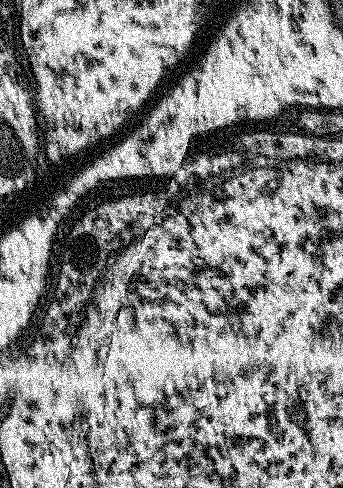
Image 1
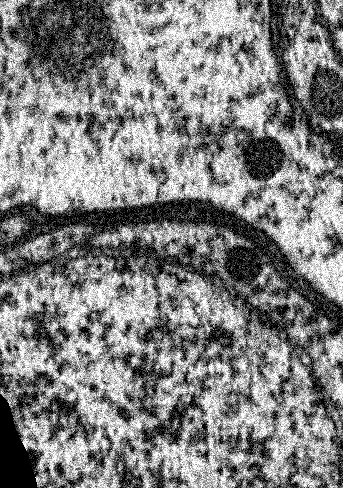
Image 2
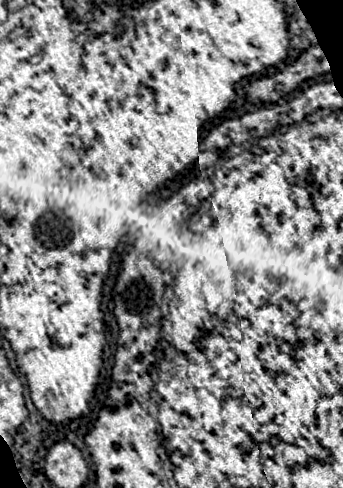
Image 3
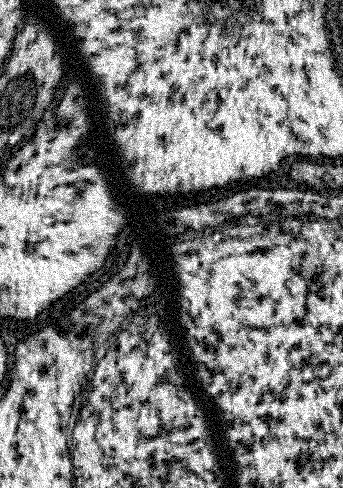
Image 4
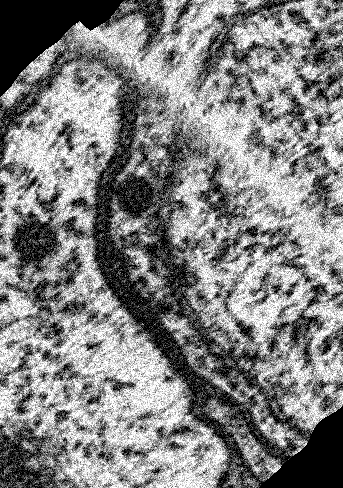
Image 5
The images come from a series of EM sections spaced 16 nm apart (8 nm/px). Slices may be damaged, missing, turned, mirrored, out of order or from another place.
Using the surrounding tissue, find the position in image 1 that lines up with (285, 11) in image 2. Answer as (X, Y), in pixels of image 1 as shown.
(8, 47)

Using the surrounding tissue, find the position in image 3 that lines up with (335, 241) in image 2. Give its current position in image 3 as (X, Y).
(54, 341)

